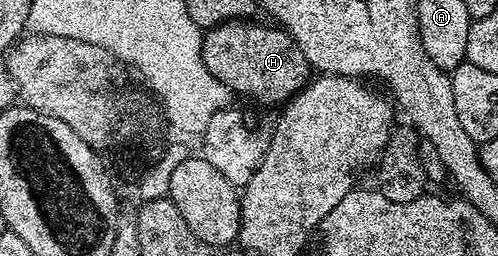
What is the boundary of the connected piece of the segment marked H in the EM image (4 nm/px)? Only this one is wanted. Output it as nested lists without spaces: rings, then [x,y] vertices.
[[[230,21],[208,28],[202,41],[202,58],[211,74],[230,92],[238,91],[265,105],[277,105],[285,98],[286,102],[309,82],[309,62],[285,30],[253,22]]]

